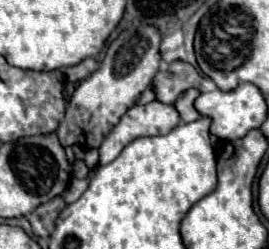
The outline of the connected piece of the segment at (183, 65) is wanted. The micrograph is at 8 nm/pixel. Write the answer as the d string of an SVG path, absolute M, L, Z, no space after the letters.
M176 60L176 62L170 62L164 70L160 70L154 76L152 90L158 102L174 104L176 98L188 88L200 88L200 82L202 82L202 76L196 72L192 64Z

